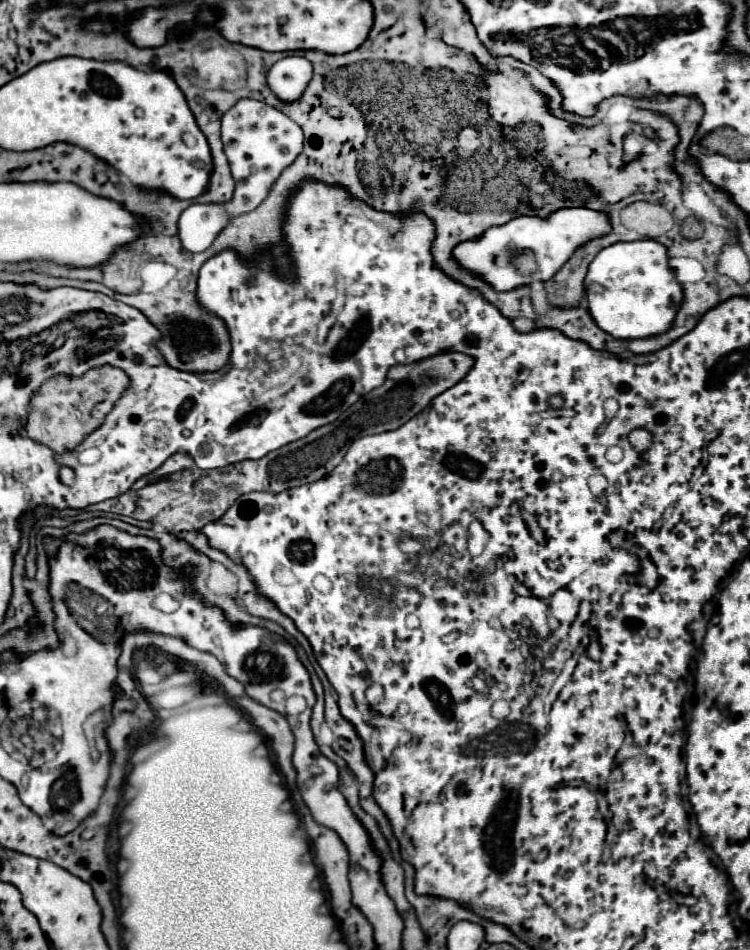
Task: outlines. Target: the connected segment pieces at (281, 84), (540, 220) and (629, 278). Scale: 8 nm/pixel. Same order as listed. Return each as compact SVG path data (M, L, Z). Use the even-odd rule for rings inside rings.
M289 55L283 61L275 63L269 71L269 83L273 93L283 101L293 101L301 97L307 83L311 81L313 65L301 55Z
M563 207L553 211L549 217L515 217L515 221L507 221L507 225L497 225L495 229L487 229L479 241L463 241L463 245L455 245L451 249L451 257L457 261L457 265L479 279L487 281L495 291L511 291L517 287L531 285L535 281L549 281L583 245L583 241L591 241L591 237L603 237L611 233L611 221L607 213L599 213L595 209L587 207ZM519 249L531 249L537 257L537 271L533 275L519 275L509 259ZM501 257L501 263L495 263L495 259Z
M653 241L613 243L597 253L585 275L587 309L593 321L615 339L641 339L665 333L683 299L681 285L669 269L667 249Z

